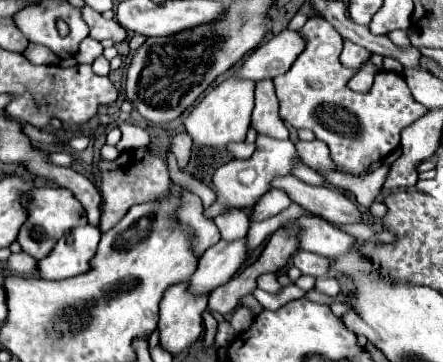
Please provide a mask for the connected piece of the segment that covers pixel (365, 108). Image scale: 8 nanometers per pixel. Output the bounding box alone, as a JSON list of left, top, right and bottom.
[275,17,427,173]

